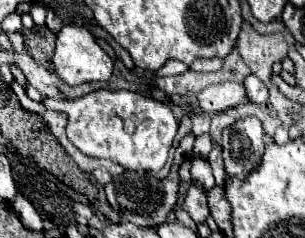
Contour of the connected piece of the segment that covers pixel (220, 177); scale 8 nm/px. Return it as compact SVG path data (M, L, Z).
M214 144L212 152L208 154L208 162L210 162L212 170L214 170L216 184L218 184L218 186L224 186L224 182L226 182L226 172L224 172L224 160L222 160L222 156L220 156L220 148L222 148L220 144Z

